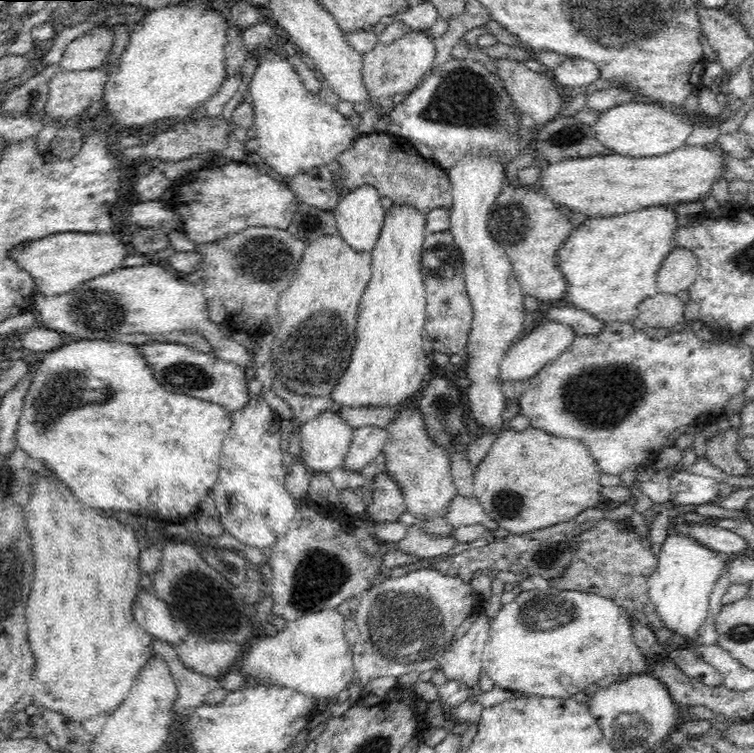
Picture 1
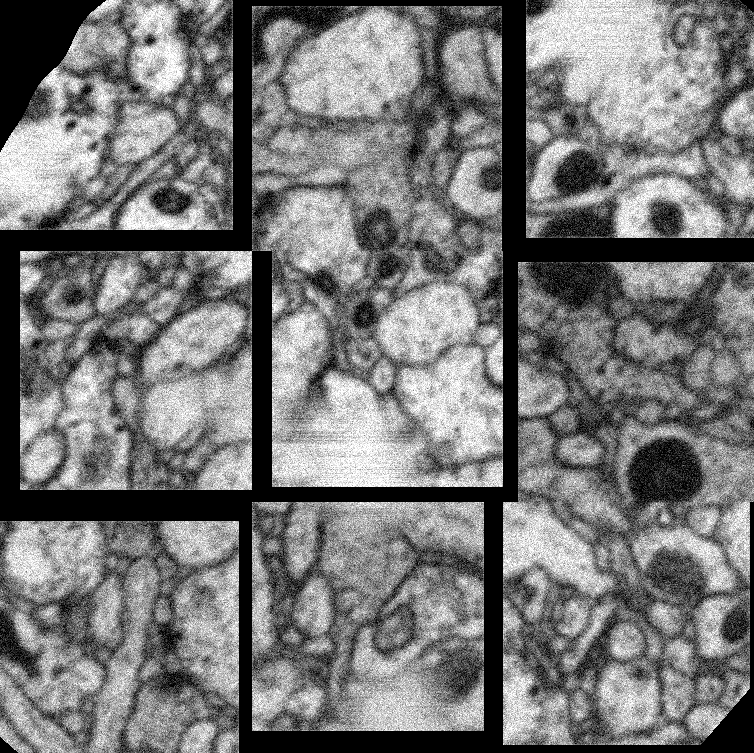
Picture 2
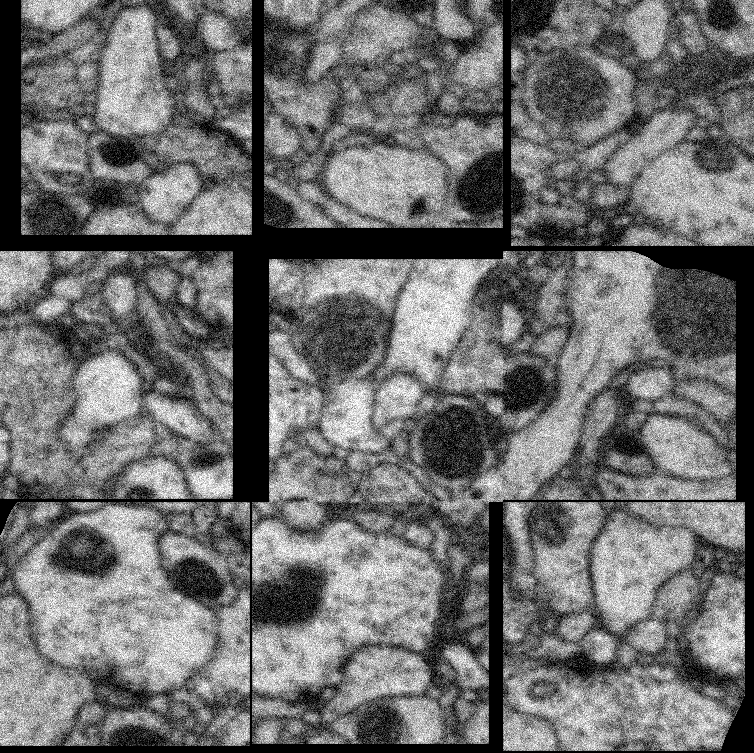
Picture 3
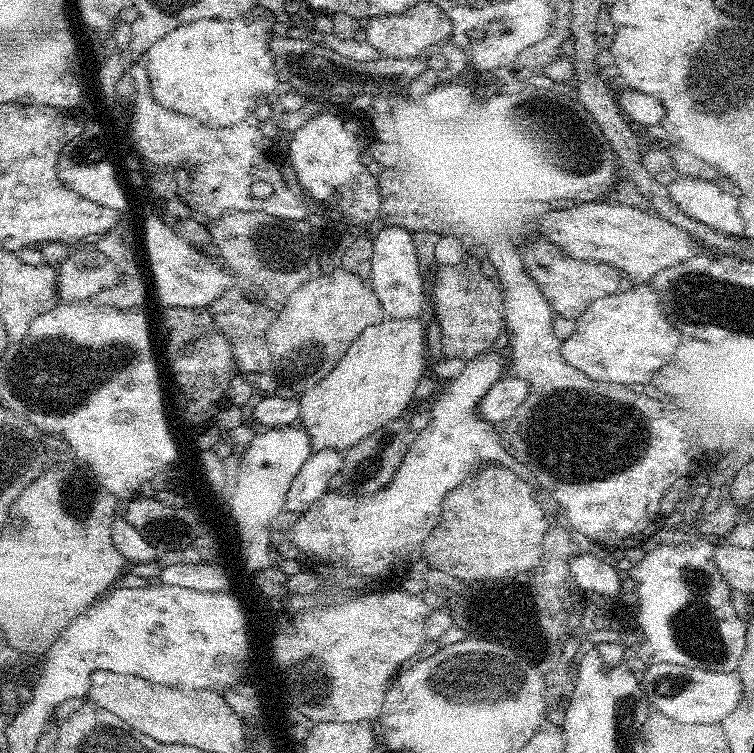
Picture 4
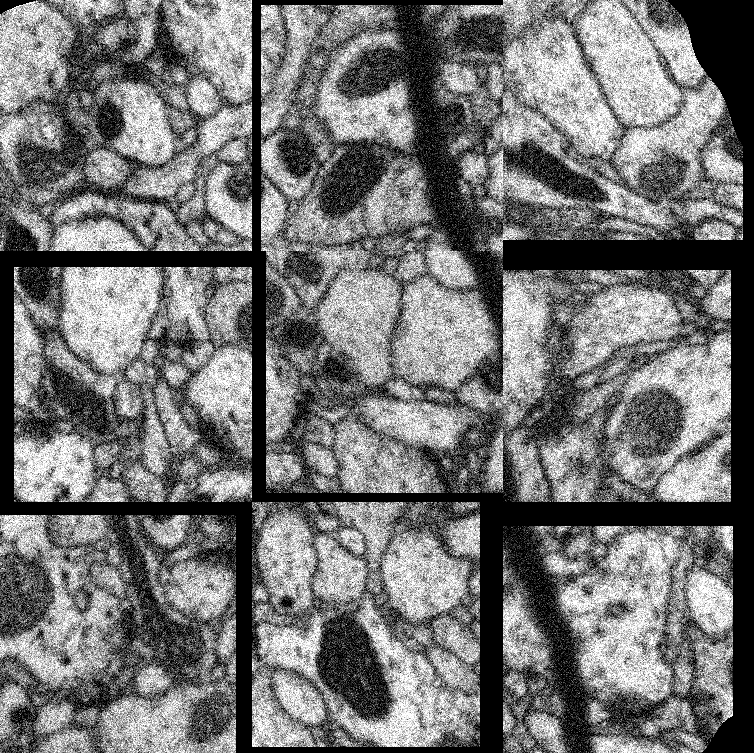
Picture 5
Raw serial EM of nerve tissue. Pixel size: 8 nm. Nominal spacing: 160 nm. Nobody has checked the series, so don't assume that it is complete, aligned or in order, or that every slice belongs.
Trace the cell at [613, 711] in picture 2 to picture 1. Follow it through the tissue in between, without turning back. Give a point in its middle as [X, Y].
[463, 659]

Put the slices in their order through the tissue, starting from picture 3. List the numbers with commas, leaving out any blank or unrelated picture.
3, 1, 4, 5, 2

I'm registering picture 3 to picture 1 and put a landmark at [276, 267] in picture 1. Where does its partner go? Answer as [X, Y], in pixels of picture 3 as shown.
[60, 228]

